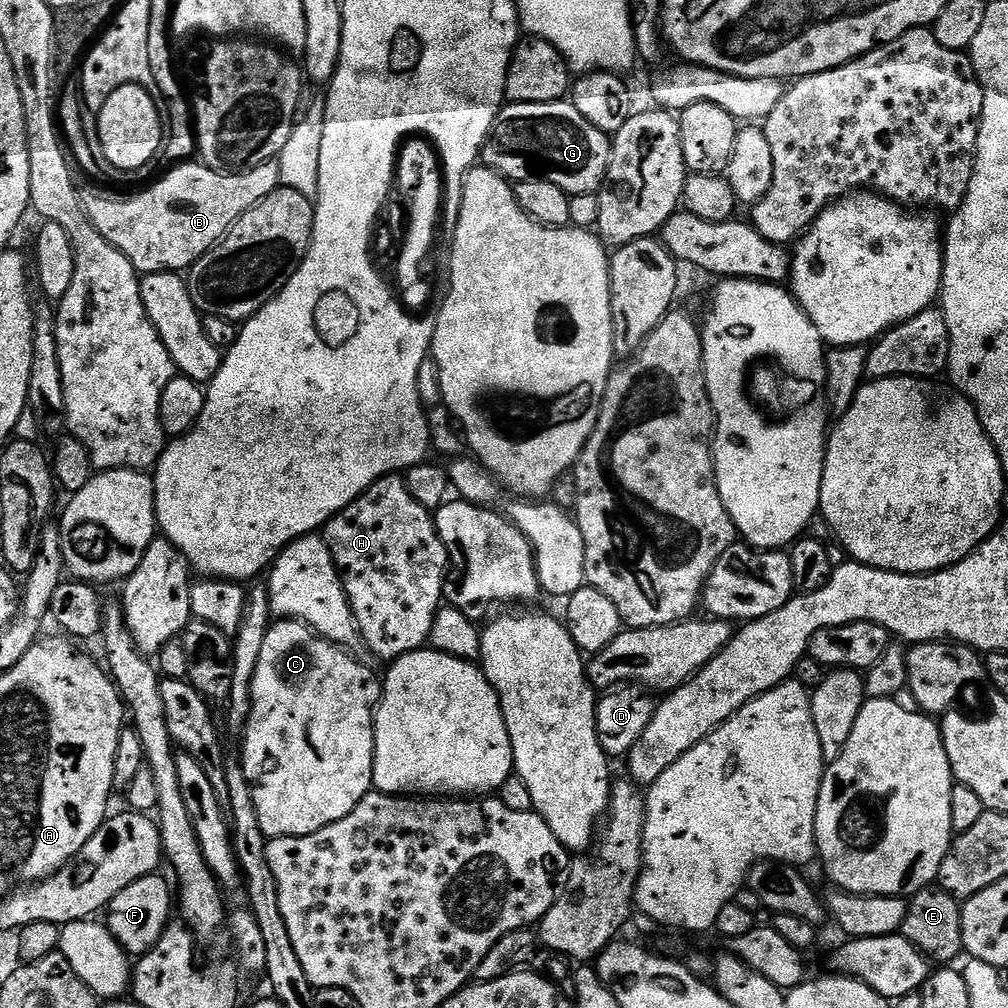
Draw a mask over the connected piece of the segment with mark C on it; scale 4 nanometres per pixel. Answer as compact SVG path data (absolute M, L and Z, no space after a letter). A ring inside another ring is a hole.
M280 618L269 627L266 634L266 642L262 642L262 654L258 654L258 666L252 675L252 709L248 715L248 725L244 727L242 739L244 739L244 777L248 779L248 785L252 787L254 798L254 810L258 814L258 826L265 837L275 838L277 836L309 836L350 814L362 798L373 791L372 767L374 766L374 713L376 705L380 703L382 691L382 680L375 676L360 660L355 660L349 649L341 648L330 640L324 639L318 633L312 631L307 624L301 620Z

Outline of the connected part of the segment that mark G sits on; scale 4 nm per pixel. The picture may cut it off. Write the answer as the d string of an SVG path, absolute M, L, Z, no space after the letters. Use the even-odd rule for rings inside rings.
M567 99L537 104L505 103L488 137L482 160L509 182L545 180L568 193L569 197L599 193L612 157L609 133L598 130Z

